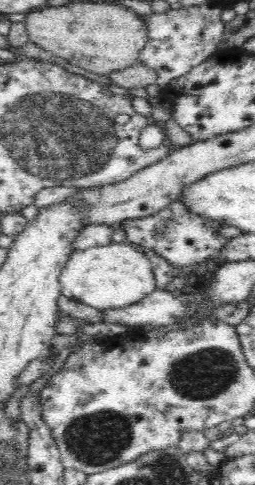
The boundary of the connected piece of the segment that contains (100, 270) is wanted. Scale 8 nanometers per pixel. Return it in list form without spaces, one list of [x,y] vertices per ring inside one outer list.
[[[126,241],[75,250],[64,265],[59,281],[61,297],[100,311],[135,305],[157,289],[151,262]]]

